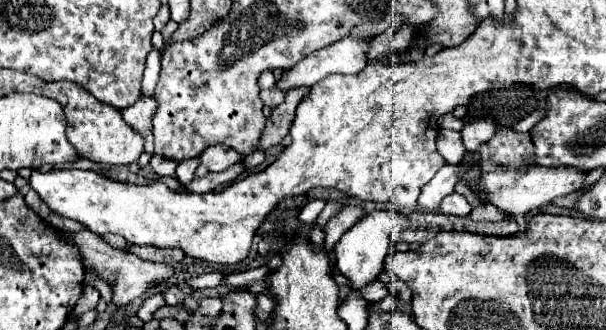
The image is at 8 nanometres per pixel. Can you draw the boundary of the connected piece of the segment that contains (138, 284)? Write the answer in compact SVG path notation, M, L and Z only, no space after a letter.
M89 230L83 232L75 232L75 234L67 234L65 236L75 242L81 248L81 256L83 256L83 264L87 264L87 268L93 268L93 272L97 276L103 276L107 282L115 280L115 288L113 288L113 302L117 306L125 306L129 304L133 298L141 296L143 292L147 292L153 284L161 284L165 280L169 280L173 276L173 268L165 266L165 264L153 264L153 262L145 262L139 256L131 254L131 252L123 252L123 250L115 250L109 244L105 244L99 236L95 236Z

